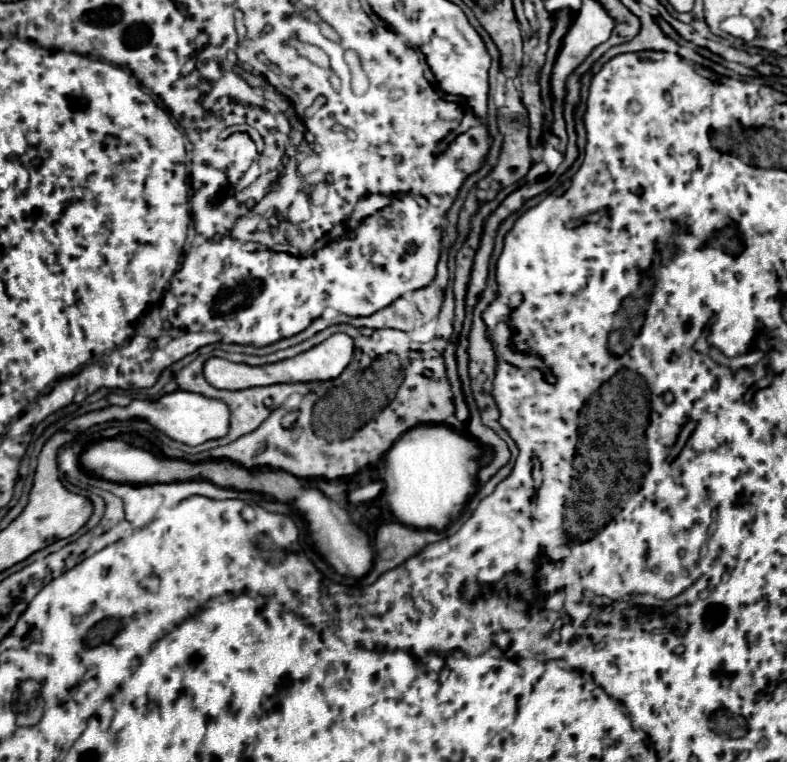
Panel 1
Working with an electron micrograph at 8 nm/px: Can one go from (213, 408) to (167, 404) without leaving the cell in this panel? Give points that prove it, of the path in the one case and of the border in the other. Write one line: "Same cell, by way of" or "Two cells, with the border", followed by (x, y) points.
Same cell, by way of (188, 414)

